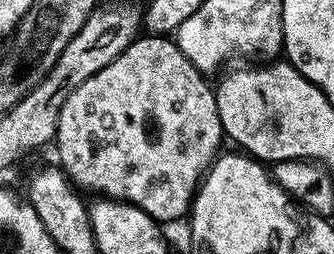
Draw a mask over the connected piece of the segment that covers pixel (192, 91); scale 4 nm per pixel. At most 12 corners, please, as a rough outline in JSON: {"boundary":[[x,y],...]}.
{"boundary":[[139,35],[68,94],[57,163],[183,219],[224,141],[173,39]]}

